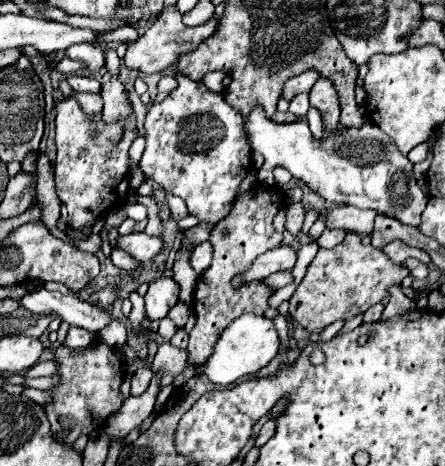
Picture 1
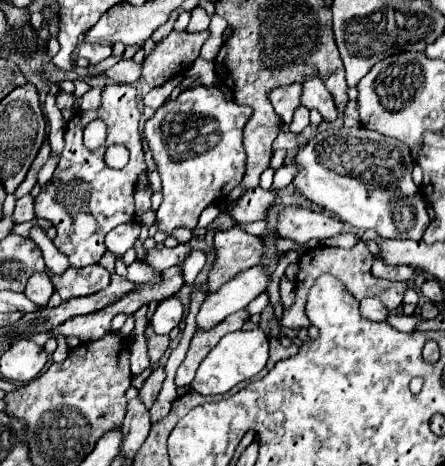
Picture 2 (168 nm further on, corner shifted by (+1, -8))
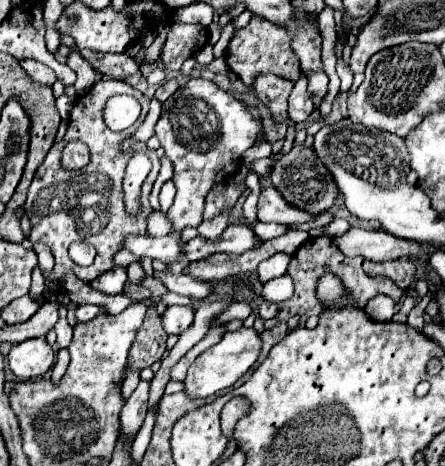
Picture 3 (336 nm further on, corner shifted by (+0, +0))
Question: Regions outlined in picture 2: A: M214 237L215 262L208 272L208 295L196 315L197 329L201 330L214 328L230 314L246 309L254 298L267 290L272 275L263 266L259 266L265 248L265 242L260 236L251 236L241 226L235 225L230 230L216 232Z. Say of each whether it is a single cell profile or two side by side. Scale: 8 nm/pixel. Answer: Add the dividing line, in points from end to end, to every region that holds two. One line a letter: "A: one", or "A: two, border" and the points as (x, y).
A: two, border (258, 265), (246, 267), (216, 291), (208, 294)

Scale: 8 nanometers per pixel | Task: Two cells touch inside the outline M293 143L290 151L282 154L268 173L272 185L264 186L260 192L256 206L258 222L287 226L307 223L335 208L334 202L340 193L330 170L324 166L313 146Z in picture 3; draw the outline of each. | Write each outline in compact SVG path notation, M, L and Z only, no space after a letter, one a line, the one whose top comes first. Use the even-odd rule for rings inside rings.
M293 143L294 145L290 148L290 151L282 154L274 162L272 170L269 171L271 184L288 204L295 208L301 208L308 212L308 215L315 216L334 210L334 202L336 202L340 193L330 170L324 166L313 146L308 147L303 143Z
M273 185L264 186L259 196L258 206L256 206L258 222L290 226L297 223L307 223L317 218L317 215L308 215L308 212L301 208L295 208L288 204Z

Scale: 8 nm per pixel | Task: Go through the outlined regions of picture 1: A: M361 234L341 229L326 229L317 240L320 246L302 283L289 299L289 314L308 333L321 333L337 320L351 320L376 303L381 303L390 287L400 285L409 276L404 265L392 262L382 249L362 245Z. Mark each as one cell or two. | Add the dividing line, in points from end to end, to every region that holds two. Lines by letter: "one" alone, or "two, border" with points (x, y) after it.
A: two, border (347, 233), (332, 247), (320, 247)

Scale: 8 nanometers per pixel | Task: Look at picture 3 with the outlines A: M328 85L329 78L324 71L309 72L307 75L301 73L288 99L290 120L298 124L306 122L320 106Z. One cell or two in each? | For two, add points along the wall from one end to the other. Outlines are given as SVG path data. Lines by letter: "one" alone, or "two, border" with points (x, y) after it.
A: two, border (307, 75), (306, 89), (315, 107)

